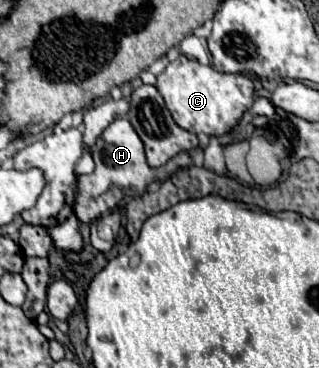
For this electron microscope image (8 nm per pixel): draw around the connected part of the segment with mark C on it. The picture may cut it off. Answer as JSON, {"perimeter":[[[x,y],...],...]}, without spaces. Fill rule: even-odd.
{"perimeter":[[[181,52],[175,61],[171,61],[161,75],[157,75],[157,91],[163,95],[165,105],[175,119],[175,123],[191,133],[205,133],[205,135],[223,135],[231,131],[239,117],[253,105],[253,81],[241,73],[219,73],[213,65],[201,65],[197,59],[187,59]]]}

